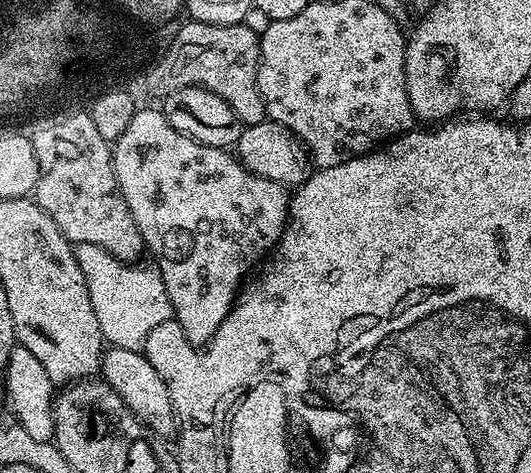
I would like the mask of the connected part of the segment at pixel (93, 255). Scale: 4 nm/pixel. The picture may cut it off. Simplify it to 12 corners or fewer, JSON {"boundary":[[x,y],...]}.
{"boundary":[[77,245],[103,341],[145,349],[174,314],[157,267]]}

